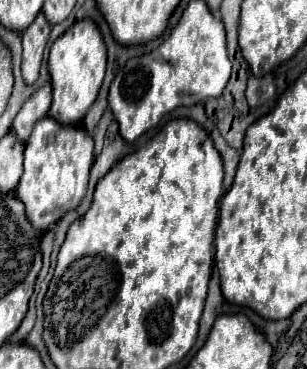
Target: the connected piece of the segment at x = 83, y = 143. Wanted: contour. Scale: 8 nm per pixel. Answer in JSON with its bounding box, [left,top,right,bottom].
[16,118,94,232]

